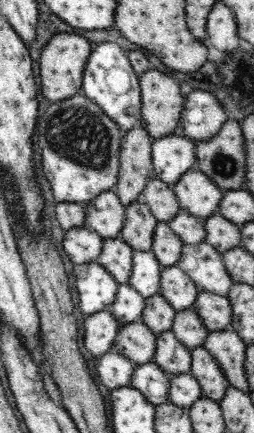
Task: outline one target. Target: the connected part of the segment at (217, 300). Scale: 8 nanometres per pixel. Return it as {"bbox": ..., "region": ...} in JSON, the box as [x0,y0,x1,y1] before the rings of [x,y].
{"bbox":[193,289,232,331],"region":[[[200,289],[196,295],[193,309],[196,310],[202,324],[209,331],[224,331],[225,328],[230,328],[232,306],[230,306],[230,300],[227,297]]]}

